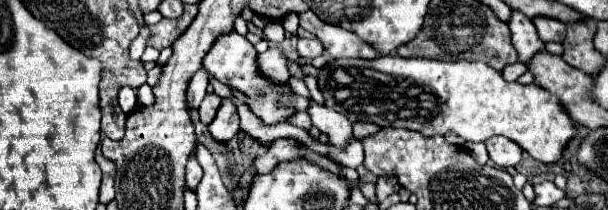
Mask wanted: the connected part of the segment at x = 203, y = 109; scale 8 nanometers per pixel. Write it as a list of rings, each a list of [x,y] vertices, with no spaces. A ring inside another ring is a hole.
[[[210,93],[210,95],[206,95],[206,99],[202,101],[202,105],[200,105],[200,121],[204,123],[204,125],[210,125],[212,123],[212,119],[216,117],[216,111],[218,111],[218,107],[220,107],[220,103],[222,103],[222,99],[216,95],[216,93]]]

